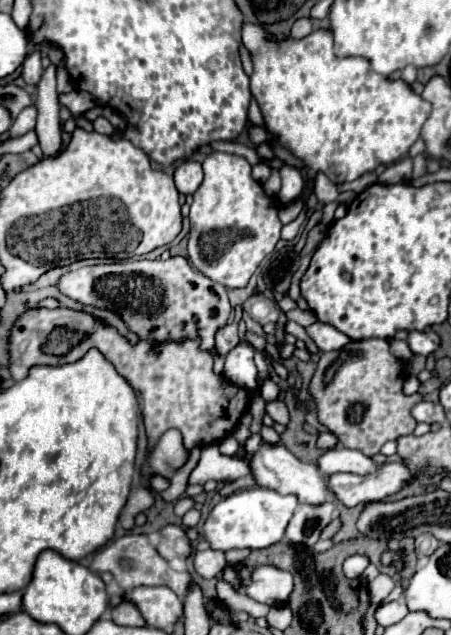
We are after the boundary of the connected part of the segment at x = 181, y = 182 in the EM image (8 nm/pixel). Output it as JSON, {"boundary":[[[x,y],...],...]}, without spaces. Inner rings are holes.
{"boundary":[[[188,160],[188,162],[182,162],[176,172],[174,172],[174,182],[176,182],[176,188],[180,194],[194,194],[198,190],[198,184],[202,184],[202,164],[200,162],[194,162],[194,160]]]}

